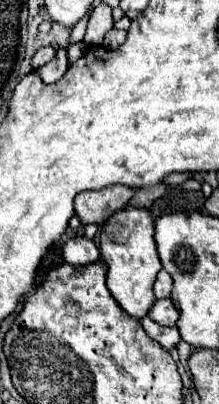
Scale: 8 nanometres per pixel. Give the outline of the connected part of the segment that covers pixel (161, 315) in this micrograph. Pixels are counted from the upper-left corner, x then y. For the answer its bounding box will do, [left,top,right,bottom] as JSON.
[149,299,179,327]

